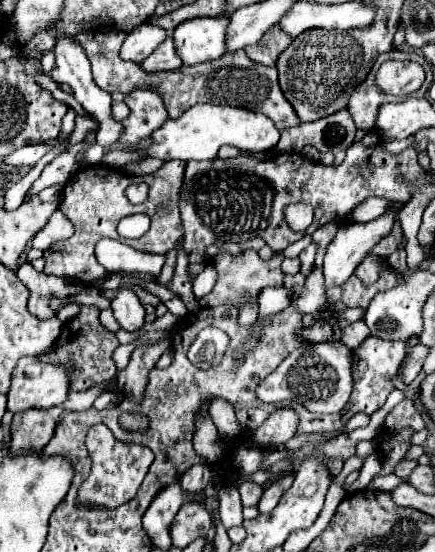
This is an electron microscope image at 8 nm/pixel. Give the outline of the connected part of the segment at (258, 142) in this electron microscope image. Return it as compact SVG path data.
M198 104L186 110L180 118L164 122L154 134L154 142L144 150L148 158L158 160L214 160L220 146L236 146L242 150L264 152L278 144L280 132L264 114L242 110L234 106L216 106L216 104Z

